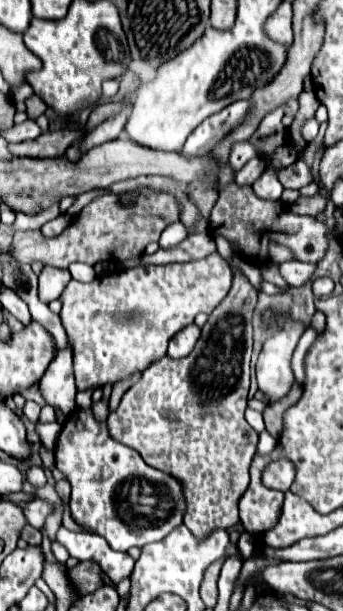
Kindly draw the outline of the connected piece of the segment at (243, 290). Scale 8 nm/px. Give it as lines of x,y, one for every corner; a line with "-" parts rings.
234,272
234,282
232,282
232,288
228,292
228,296
220,302
220,306
210,314
208,322
204,324
202,328
202,336
198,340
198,344
194,346
194,350
182,358
182,360
172,360
170,356
164,356
160,358
158,362
152,362
140,376
140,380
122,396
120,400
120,406
108,414
108,430
110,430
110,436
126,446
134,446
134,450
140,452
140,456
154,468
166,472
166,474
172,474
174,478
178,478
182,484
184,484
184,496
186,496
186,514
184,514
184,524
190,528
190,532
194,532
196,538
206,538
212,530
216,528
224,528
224,530
230,530
232,526
236,526
240,522
238,518
238,500
240,496
244,494
244,490
248,488
248,482
250,482
250,476
248,476
248,468
250,468
250,462
252,462
252,456
256,452
256,444
258,444
258,434
256,430
248,424
245,419
245,411
248,401
248,386
250,386
250,354
252,354
252,312
254,312
254,306
256,306
256,298
258,298
258,292
254,290
254,286
248,282
248,278
242,274
242,272

